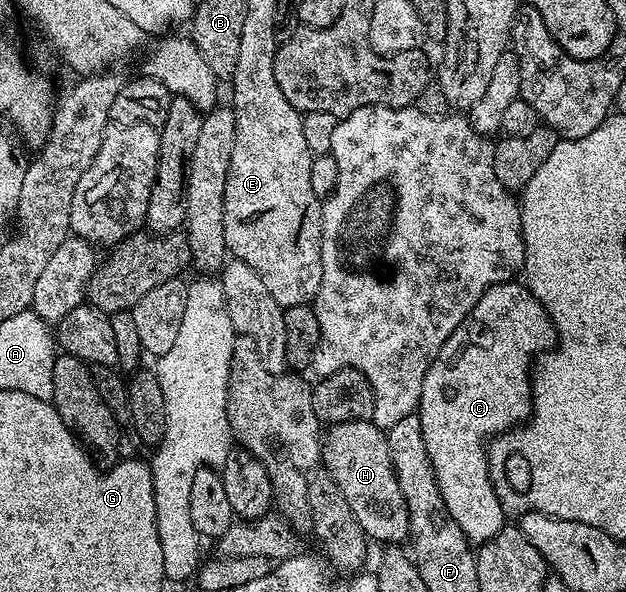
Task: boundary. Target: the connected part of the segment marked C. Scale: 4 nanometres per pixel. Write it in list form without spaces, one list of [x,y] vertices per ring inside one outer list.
[[[514,279],[512,281],[504,281],[502,285],[492,285],[488,291],[478,299],[475,303],[475,307],[471,307],[467,319],[463,319],[463,323],[459,323],[459,327],[455,327],[455,331],[451,331],[447,343],[443,343],[439,355],[435,355],[435,359],[431,363],[431,367],[423,379],[421,401],[417,405],[416,412],[419,423],[423,427],[423,443],[427,443],[427,455],[433,464],[435,479],[439,483],[439,491],[443,495],[445,510],[449,512],[451,519],[455,519],[455,523],[459,523],[459,531],[463,531],[463,535],[474,546],[480,547],[485,541],[490,541],[495,535],[499,535],[499,531],[505,528],[507,524],[507,517],[500,508],[499,499],[496,498],[495,491],[492,489],[492,483],[485,480],[483,462],[477,457],[475,439],[477,437],[486,437],[486,434],[489,434],[492,429],[505,429],[505,424],[509,422],[518,422],[527,417],[527,407],[533,404],[531,366],[535,360],[535,355],[540,355],[554,348],[556,340],[557,328],[554,327],[553,320],[547,315],[543,303],[539,303],[539,299],[535,299],[533,292],[531,292],[520,280]]]

